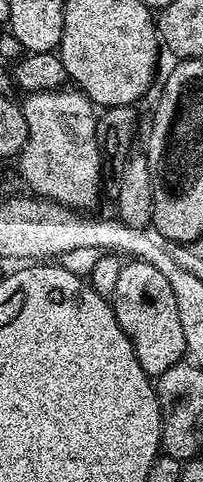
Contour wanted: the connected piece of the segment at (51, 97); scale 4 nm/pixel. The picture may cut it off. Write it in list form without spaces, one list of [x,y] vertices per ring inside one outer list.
[[[57,90],[55,92],[30,92],[23,97],[22,107],[25,114],[26,127],[29,130],[29,136],[26,138],[25,146],[18,155],[20,162],[20,176],[28,183],[27,191],[35,194],[42,199],[52,200],[54,203],[60,203],[64,207],[75,210],[92,210],[100,200],[100,164],[102,168],[102,153],[100,151],[100,141],[96,139],[96,118],[97,109],[91,100],[79,90]]]

